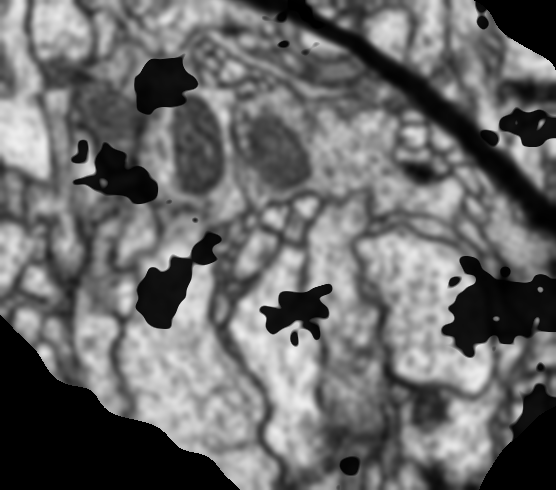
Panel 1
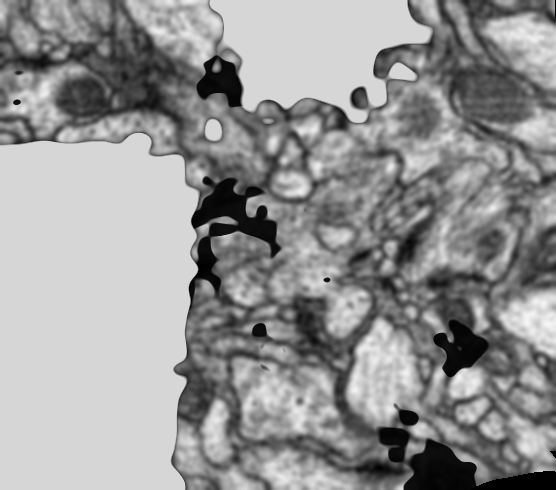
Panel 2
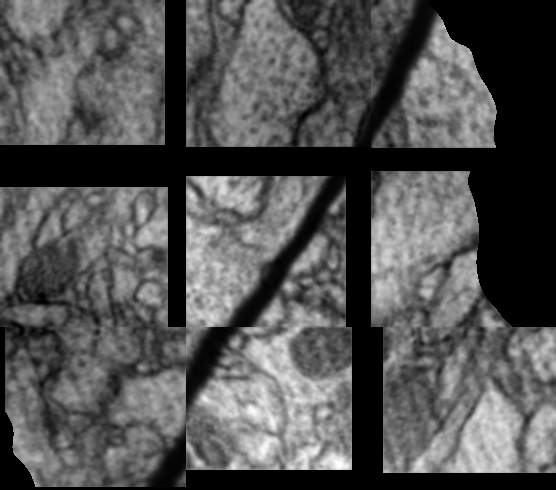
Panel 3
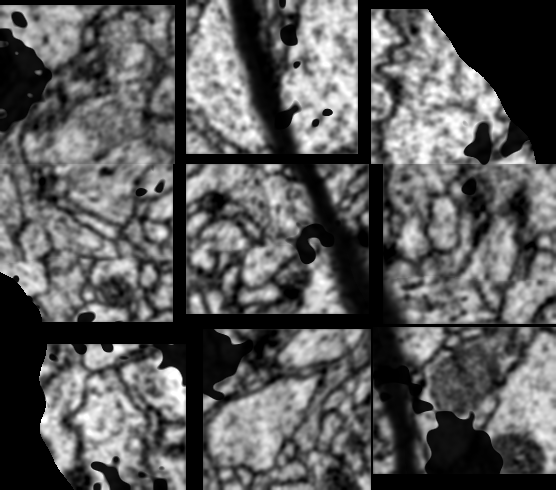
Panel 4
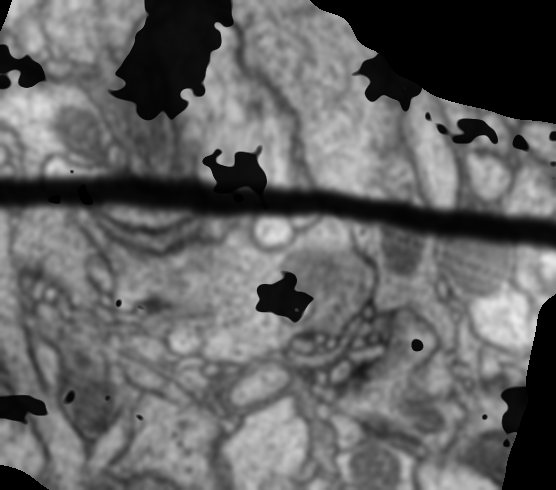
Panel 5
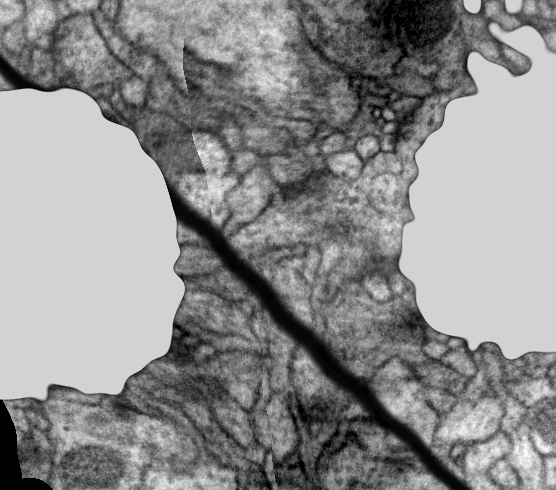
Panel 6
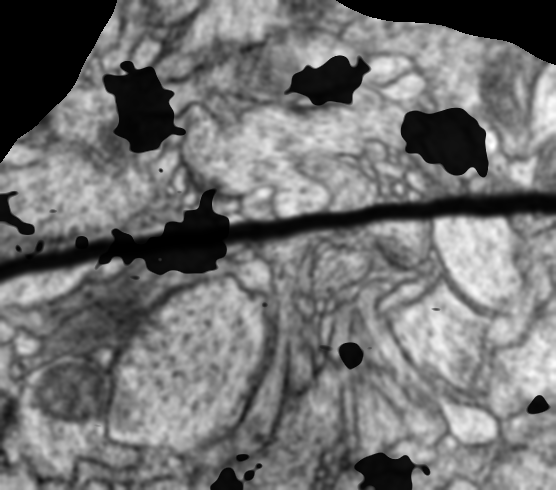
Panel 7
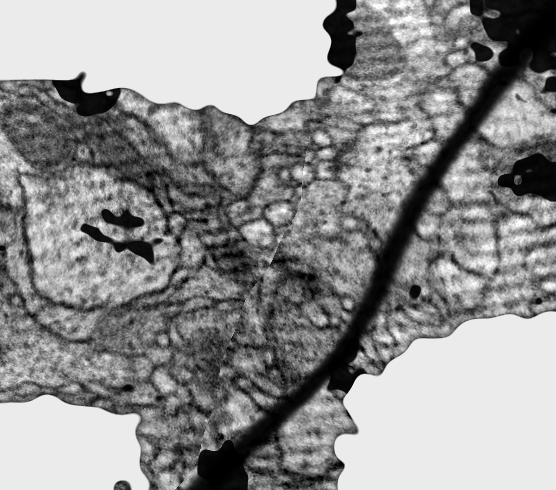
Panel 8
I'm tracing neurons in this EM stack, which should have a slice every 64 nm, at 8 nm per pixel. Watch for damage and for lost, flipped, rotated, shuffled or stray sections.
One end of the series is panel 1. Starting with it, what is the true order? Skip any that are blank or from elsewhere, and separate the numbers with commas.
1, 3, 5, 2, 4, 7, 6, 8

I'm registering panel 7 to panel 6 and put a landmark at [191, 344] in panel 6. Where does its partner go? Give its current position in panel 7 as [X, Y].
[342, 453]

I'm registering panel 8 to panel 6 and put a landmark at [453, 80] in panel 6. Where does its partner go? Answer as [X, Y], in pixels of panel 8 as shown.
[402, 115]

